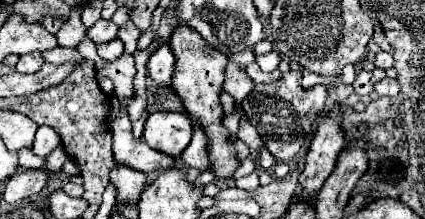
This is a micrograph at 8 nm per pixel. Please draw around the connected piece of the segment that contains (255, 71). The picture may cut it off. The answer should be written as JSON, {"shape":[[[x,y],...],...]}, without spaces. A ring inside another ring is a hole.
{"shape":[[[251,63],[247,67],[247,75],[253,79],[253,83],[275,83],[281,79],[281,71],[275,69],[273,73],[263,73],[257,63]]]}

